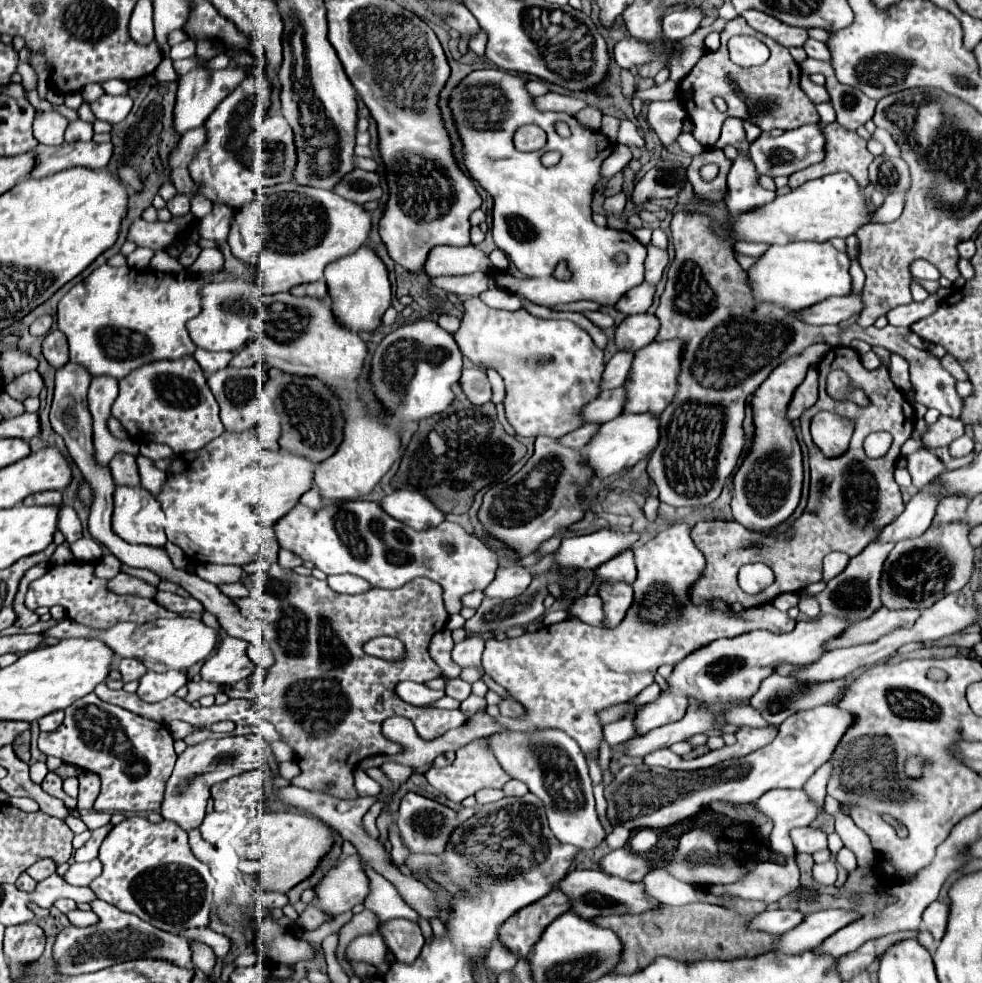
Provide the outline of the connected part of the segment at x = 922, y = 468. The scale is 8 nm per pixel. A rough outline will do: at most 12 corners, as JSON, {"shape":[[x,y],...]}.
{"shape":[[923,445],[907,457],[913,485],[923,489],[945,463]]}

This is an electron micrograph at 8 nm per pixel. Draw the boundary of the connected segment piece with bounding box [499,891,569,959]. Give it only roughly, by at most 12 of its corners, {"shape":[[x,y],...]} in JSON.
{"shape":[[561,891],[511,915],[499,927],[505,949],[523,959],[565,911]]}

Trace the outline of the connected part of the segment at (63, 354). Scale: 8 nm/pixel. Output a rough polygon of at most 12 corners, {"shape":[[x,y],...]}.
{"shape":[[61,331],[43,339],[43,357],[53,369],[69,363],[69,347]]}

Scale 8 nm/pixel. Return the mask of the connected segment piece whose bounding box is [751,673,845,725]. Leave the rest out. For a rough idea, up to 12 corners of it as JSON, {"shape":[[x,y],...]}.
{"shape":[[769,675],[751,705],[779,725],[841,697],[845,681],[803,685]]}

